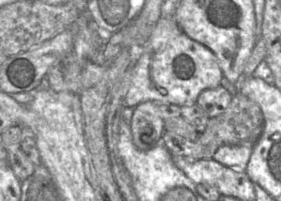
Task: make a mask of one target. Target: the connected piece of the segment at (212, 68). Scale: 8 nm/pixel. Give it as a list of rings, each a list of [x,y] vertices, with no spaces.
[[[175,16],[161,17],[147,41],[146,51],[132,69],[130,87],[124,107],[135,107],[145,101],[171,103],[180,107],[195,104],[201,92],[220,86],[223,73],[215,54],[191,39],[179,27]]]

